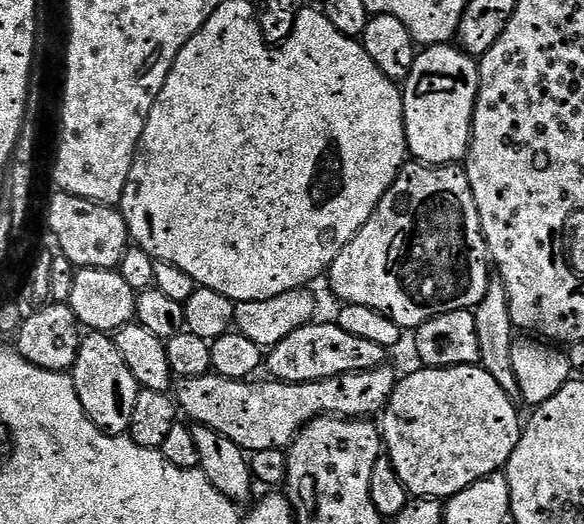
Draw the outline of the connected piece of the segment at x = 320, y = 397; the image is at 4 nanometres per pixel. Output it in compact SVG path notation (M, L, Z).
M383 365L371 371L321 379L315 383L254 382L258 381L229 379L213 373L178 379L176 402L179 412L191 424L224 433L228 441L236 441L236 445L240 445L247 453L277 447L286 449L293 443L298 432L319 415L377 416L392 397L396 374L389 365Z

